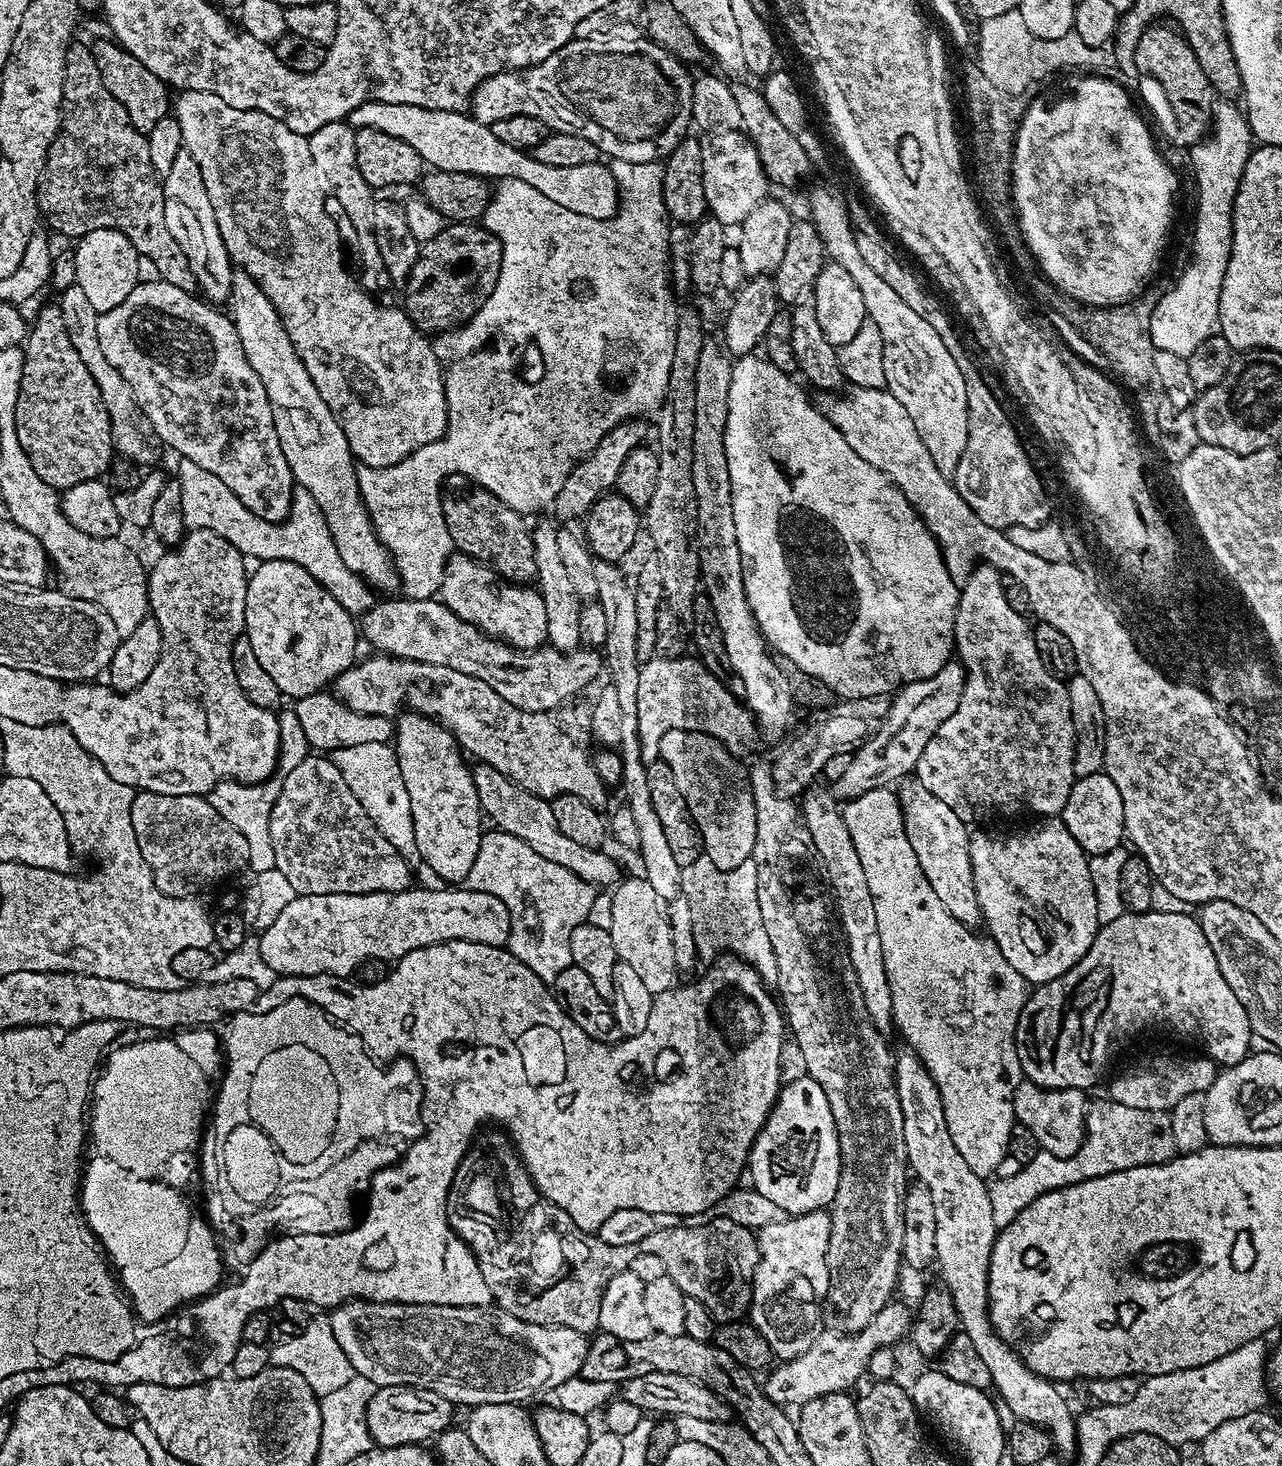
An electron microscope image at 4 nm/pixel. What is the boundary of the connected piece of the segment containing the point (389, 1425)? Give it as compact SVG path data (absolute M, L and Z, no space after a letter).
M386 1384L377 1387L369 1396L364 1423L367 1435L369 1432L379 1447L397 1448L424 1442L428 1435L442 1432L453 1423L452 1411L452 1401L434 1394L434 1390L414 1388L410 1384Z

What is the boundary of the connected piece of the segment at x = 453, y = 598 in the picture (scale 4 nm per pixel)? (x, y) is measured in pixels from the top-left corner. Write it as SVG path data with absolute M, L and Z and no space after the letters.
M463 554L449 556L447 563L452 565L452 576L442 578L438 596L450 611L476 625L489 637L496 637L516 650L536 650L547 641L546 602L536 600L536 612L524 612L524 608L516 608L508 596L499 593L492 596L492 592L484 588L484 576L480 576L480 571L485 568L483 563Z

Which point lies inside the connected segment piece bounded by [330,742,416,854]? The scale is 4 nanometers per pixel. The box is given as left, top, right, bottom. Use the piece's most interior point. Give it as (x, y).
(371, 769)

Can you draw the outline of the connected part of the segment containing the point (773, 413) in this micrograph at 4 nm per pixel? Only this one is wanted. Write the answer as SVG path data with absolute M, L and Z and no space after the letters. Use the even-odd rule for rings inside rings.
M756 352L737 357L733 361L731 370L724 445L727 448L727 468L731 476L734 526L737 531L739 553L742 554L743 588L748 595L754 618L760 623L765 641L777 653L792 658L795 665L806 670L806 673L822 679L841 699L850 698L858 702L864 698L878 698L880 694L888 696L912 681L921 681L922 678L930 678L930 674L938 674L938 670L942 670L942 666L946 666L953 659L958 586L946 570L940 545L932 536L931 530L924 526L924 520L905 498L900 488L884 472L872 466L870 462L866 462L851 449L841 432L821 414L813 399L810 396L808 398L805 390L788 375L790 374L785 369L777 366L765 355ZM852 480L864 480L864 484L868 484L868 492L872 492L872 500L868 500L868 508L876 508L876 504L880 504L884 512L896 512L896 516L900 516L900 528L904 528L904 532L912 536L912 540L896 540L896 548L888 548L888 552L896 552L896 556L880 556L880 560L872 560L872 556L868 556L868 560L864 560L864 556L856 556L856 548L852 548L852 560L828 560L828 556L820 552L820 544L824 544L824 536L828 536L824 528L828 528L828 524L844 524L844 516L848 516L848 484L852 484ZM804 548L808 548L808 560L816 560L816 568L808 568L808 572L816 572L812 580L804 580L804 576L808 576L808 572L804 572ZM796 556L800 556L800 572L792 568L792 564L796 564ZM792 576L800 576L800 592L788 592L788 588L792 588Z

